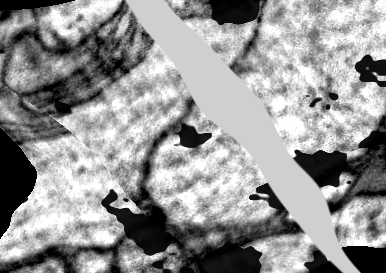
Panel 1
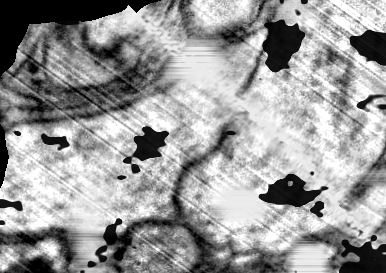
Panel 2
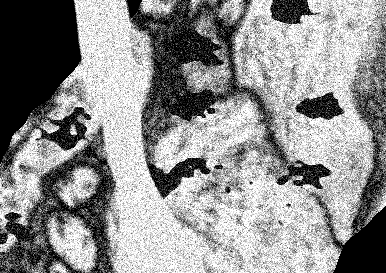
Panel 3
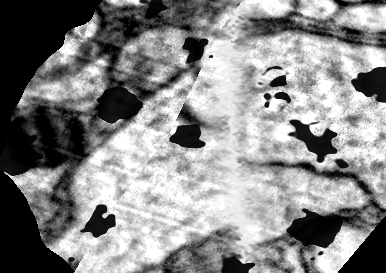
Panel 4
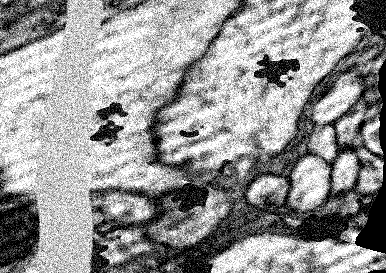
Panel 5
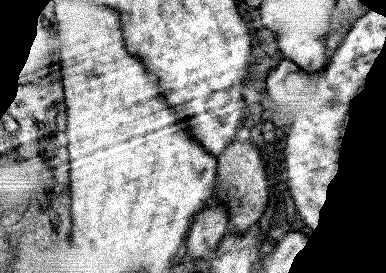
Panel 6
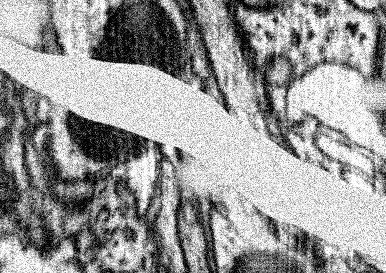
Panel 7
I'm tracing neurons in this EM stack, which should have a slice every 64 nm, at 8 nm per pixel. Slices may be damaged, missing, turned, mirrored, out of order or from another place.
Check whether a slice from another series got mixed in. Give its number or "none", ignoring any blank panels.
7

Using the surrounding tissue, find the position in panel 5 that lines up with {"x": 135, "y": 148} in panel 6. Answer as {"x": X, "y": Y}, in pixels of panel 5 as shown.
{"x": 132, "y": 84}

